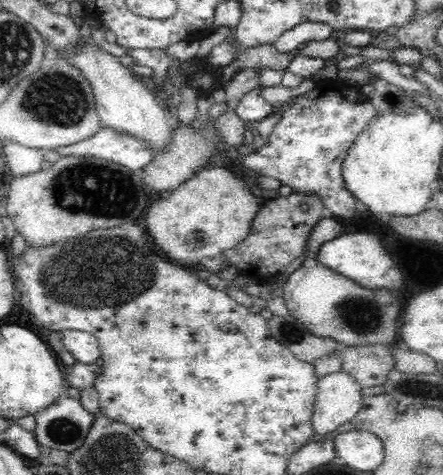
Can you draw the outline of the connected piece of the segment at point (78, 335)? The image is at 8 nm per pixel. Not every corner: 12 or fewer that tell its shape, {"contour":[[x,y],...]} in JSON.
{"contour":[[81,330],[60,332],[76,363],[94,365],[98,339]]}

